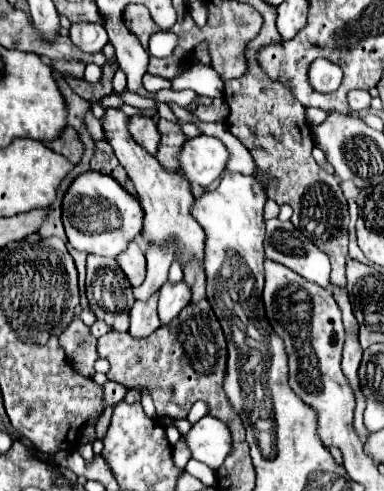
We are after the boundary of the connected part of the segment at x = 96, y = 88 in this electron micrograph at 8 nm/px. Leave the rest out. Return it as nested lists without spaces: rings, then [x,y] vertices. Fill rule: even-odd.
[[[115,61],[112,64],[108,62],[102,67],[102,77],[97,83],[88,83],[86,80],[66,80],[70,84],[70,88],[90,103],[96,103],[103,97],[110,95],[113,92],[112,78],[119,69],[118,63]]]

